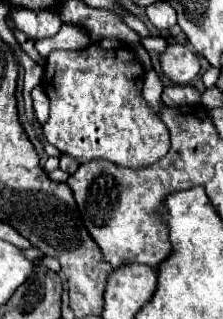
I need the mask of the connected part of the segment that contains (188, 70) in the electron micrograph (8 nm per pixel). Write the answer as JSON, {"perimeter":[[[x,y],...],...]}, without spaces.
{"perimeter":[[[180,44],[168,46],[166,52],[160,56],[160,64],[162,64],[164,74],[174,84],[190,84],[200,72],[198,56]]]}

